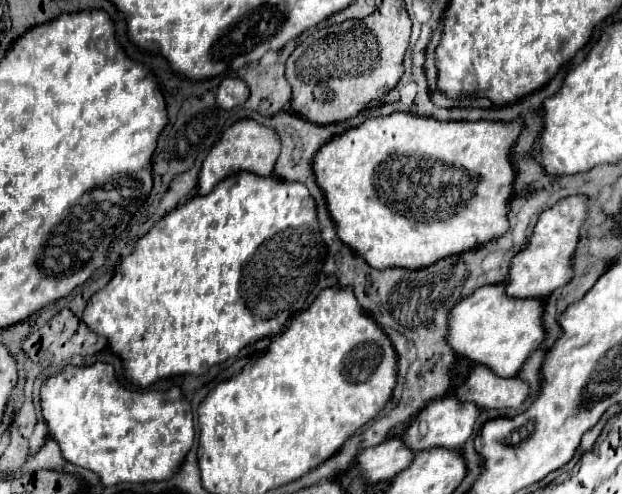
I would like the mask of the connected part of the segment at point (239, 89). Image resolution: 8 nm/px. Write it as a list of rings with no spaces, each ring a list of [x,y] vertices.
[[[225,78],[219,84],[219,92],[217,92],[217,104],[223,110],[231,110],[233,106],[243,104],[249,98],[249,88],[243,80],[239,78]]]

